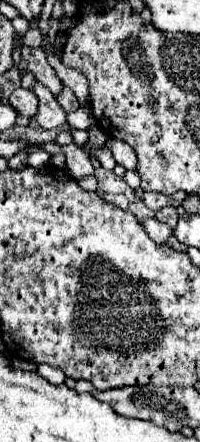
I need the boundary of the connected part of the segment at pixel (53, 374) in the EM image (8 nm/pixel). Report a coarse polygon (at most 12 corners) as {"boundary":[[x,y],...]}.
{"boundary":[[41,365],[41,375],[51,383],[65,381],[63,371]]}

